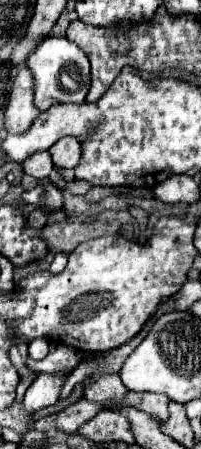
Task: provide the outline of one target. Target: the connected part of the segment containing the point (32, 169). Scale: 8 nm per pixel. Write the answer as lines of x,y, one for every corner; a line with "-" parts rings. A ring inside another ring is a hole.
38,151
28,157
23,163
22,168
25,174
37,179
43,179
50,175
54,168
52,165
49,151

